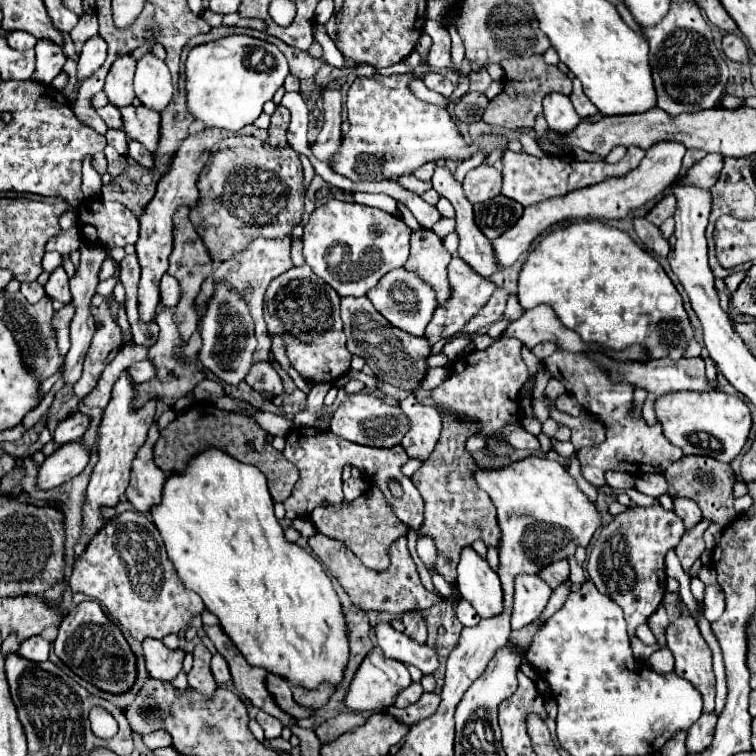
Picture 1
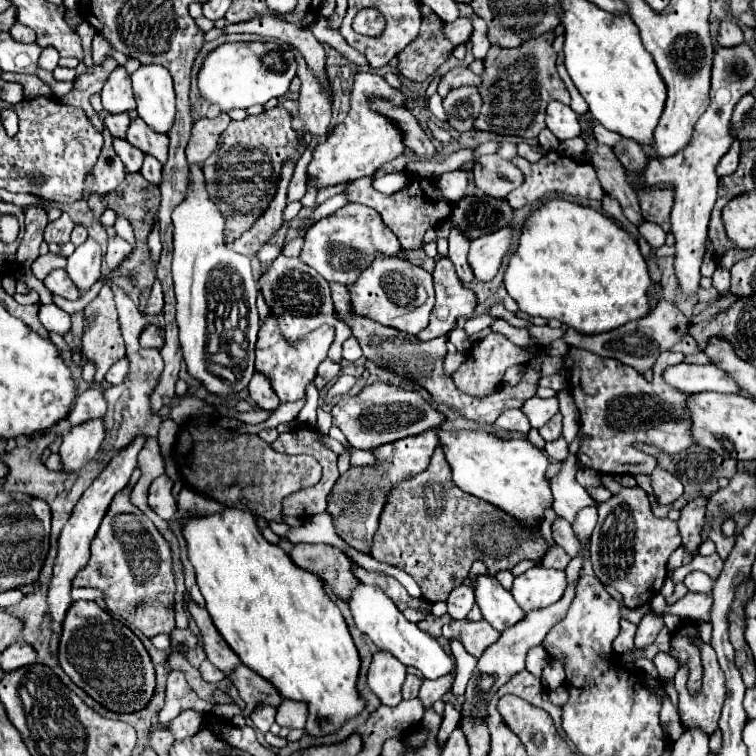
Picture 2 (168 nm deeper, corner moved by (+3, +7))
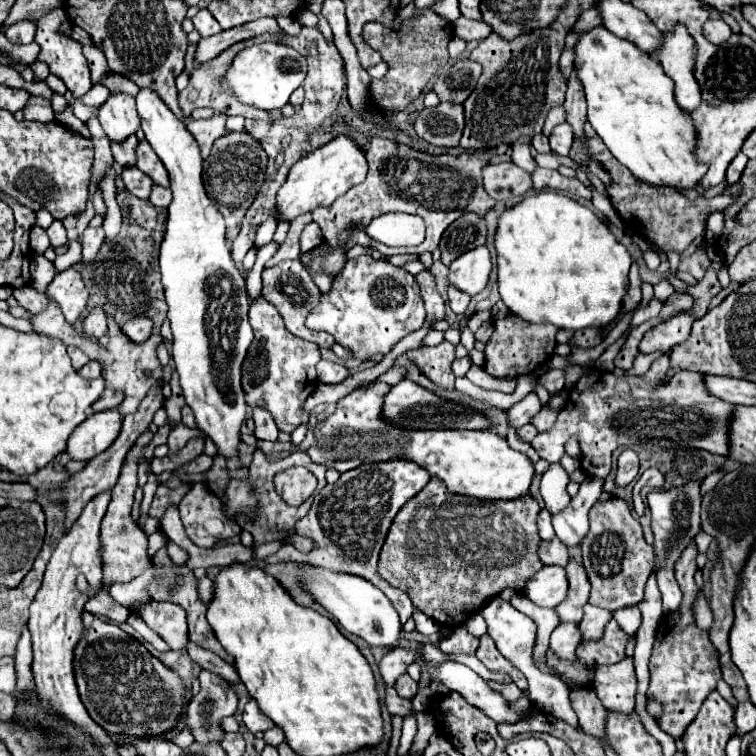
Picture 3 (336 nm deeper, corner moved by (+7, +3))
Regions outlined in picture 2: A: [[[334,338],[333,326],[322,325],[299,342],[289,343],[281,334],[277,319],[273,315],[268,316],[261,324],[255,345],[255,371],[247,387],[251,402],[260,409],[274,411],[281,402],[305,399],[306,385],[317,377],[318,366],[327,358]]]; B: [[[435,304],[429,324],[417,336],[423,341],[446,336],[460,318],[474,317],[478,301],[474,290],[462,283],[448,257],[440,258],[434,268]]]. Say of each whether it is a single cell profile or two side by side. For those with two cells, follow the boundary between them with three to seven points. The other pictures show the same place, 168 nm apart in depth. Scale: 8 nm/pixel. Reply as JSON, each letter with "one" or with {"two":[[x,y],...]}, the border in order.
{"A":{"two":[[255,371],[259,370],[269,380],[276,396],[281,401]]},"B":"one"}

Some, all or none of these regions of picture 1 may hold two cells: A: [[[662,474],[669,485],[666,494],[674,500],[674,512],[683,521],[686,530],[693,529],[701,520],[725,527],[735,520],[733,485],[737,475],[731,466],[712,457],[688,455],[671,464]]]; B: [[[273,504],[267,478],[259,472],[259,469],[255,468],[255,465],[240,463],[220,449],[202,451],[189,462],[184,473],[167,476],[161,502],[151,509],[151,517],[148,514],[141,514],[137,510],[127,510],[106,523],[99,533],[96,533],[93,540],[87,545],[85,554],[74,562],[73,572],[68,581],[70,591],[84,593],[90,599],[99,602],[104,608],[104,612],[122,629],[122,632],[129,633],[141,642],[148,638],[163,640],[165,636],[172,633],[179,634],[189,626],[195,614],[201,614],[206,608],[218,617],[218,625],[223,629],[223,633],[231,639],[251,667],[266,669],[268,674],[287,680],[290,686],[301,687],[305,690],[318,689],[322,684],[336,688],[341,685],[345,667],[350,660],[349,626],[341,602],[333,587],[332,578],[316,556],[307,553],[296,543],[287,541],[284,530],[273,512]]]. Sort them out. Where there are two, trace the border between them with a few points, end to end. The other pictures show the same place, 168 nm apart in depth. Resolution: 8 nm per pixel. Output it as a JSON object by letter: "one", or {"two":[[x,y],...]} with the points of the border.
{"A":{"two":[[673,499],[678,497],[692,499],[698,506],[703,519]]},"B":{"two":[[151,517],[179,580],[200,598],[205,607]]}}

